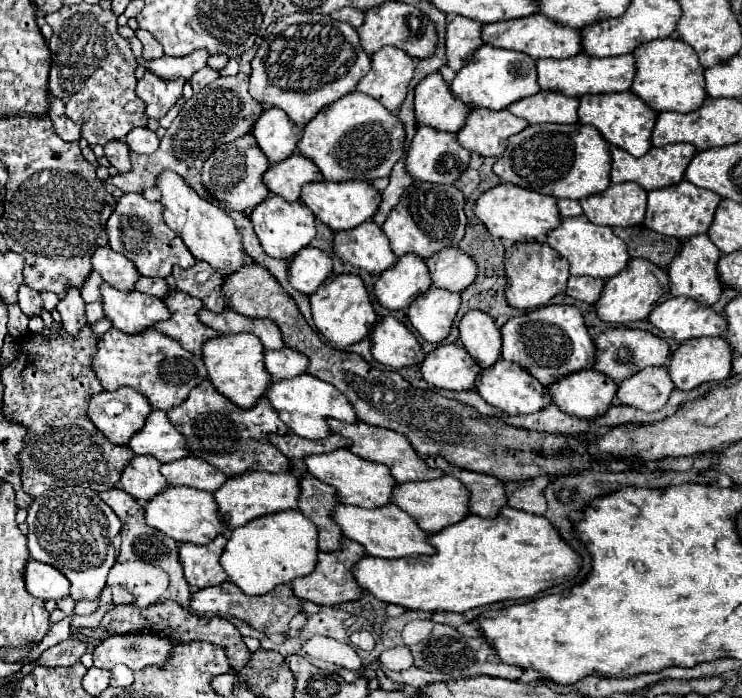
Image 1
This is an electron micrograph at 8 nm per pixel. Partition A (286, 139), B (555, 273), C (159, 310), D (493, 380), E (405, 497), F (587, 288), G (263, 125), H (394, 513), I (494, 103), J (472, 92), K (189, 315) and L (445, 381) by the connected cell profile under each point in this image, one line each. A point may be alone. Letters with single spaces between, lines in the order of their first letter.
A G
B
C
D
E
F
H
I J
K
L

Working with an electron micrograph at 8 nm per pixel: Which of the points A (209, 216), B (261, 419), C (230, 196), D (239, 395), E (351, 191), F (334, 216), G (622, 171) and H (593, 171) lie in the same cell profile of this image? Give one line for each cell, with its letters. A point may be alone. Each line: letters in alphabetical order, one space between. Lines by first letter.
A
B
C
D
E F
G
H

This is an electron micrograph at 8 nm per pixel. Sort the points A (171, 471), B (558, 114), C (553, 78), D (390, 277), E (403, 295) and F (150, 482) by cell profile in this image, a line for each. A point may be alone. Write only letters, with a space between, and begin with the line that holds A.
A
B
C
D E
F

